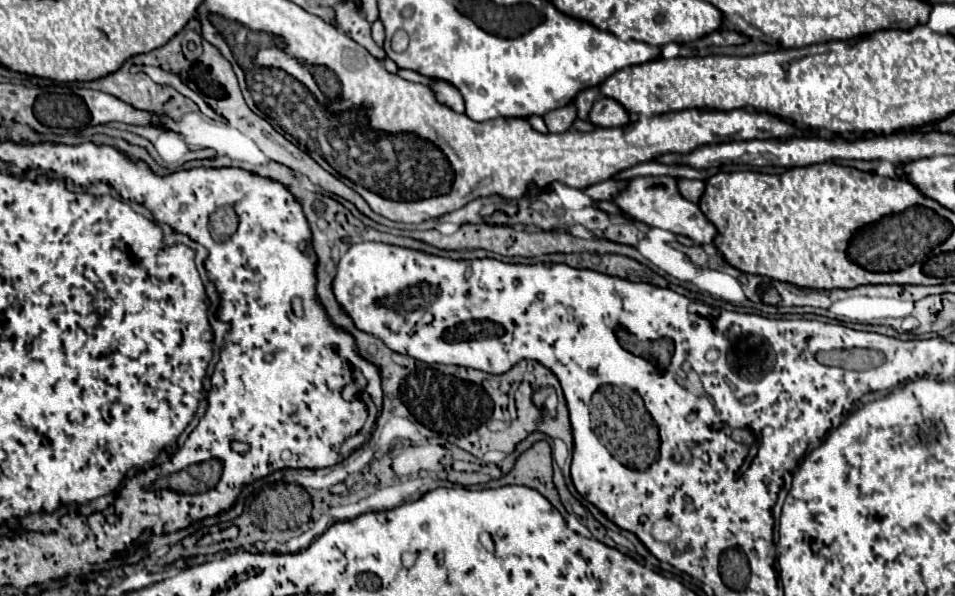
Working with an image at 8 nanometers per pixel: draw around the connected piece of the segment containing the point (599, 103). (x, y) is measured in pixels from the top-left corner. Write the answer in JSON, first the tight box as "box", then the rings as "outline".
{"box":[589,98,629,128],"outline":[[[599,98],[589,112],[589,120],[601,128],[623,126],[629,124],[629,112],[613,98]]]}

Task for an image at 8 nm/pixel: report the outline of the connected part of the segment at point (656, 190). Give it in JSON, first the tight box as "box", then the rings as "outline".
{"box":[613,176,715,244],"outline":[[[673,176],[631,178],[631,180],[627,180],[627,188],[623,188],[623,192],[619,192],[619,196],[615,196],[613,202],[619,206],[619,210],[625,216],[629,216],[637,222],[643,222],[643,224],[655,226],[655,228],[663,228],[673,234],[683,234],[697,244],[711,244],[713,242],[713,236],[715,236],[713,224],[709,224],[705,220],[705,216],[697,204],[689,202],[687,198],[683,198],[679,194],[677,178],[673,178]]]}

